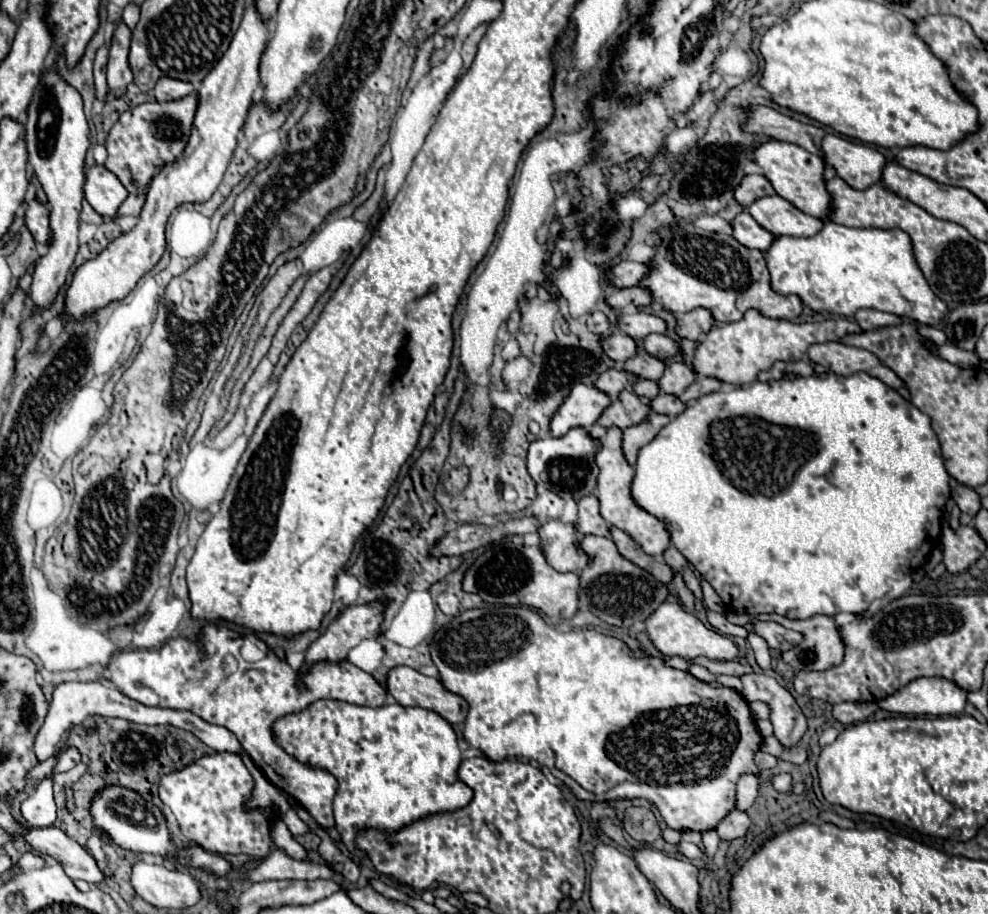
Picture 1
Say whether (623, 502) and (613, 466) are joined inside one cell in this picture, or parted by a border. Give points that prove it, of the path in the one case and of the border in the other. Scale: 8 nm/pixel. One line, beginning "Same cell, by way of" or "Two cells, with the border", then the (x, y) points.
Same cell, by way of (623, 484)

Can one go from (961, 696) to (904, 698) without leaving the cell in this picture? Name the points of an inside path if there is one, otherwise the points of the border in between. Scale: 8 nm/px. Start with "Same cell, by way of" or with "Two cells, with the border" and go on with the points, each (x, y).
Same cell, by way of (930, 705)

